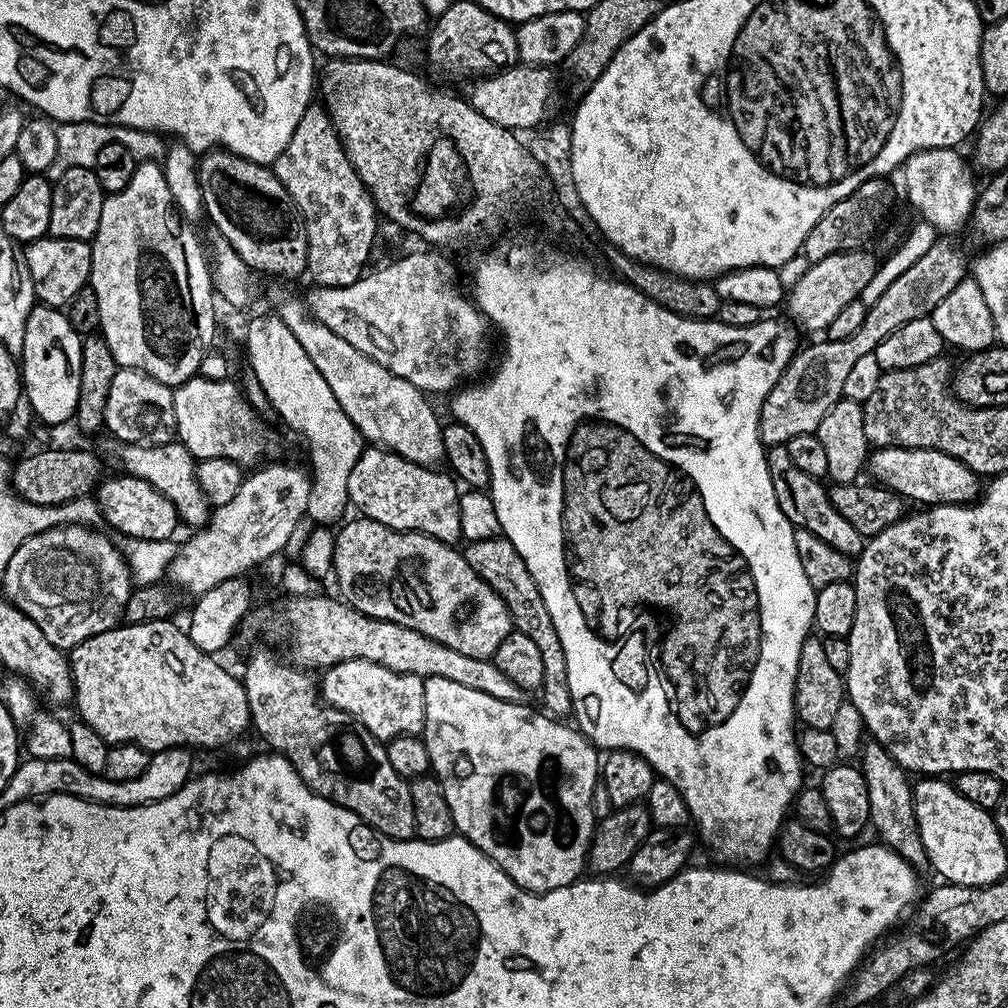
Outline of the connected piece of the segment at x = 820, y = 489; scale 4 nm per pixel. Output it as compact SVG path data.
M769 447L766 455L770 470L770 483L774 485L774 498L778 498L782 514L786 514L789 522L796 528L810 530L810 534L822 538L826 546L834 546L834 550L847 556L859 557L866 543L866 537L860 534L846 518L842 518L842 514L831 505L828 488L821 481L810 478L810 474L798 470L798 466L794 466L794 462L790 462L787 447Z

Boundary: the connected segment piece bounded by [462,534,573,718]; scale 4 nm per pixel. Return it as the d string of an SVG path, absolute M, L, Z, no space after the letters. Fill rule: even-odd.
M503 534L494 538L470 540L463 545L462 551L466 562L470 562L470 570L478 574L506 602L506 610L512 616L512 627L517 632L531 638L534 646L538 646L538 654L542 654L542 686L538 693L543 711L553 718L568 718L573 715L570 698L570 682L566 674L566 654L562 650L562 638L558 638L558 630L554 630L554 618L550 618L550 610L546 610L546 602L540 593L534 574L526 566L522 554L514 550Z

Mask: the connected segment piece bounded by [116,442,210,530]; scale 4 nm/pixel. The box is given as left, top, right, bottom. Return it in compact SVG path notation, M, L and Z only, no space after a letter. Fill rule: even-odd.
M179 442L170 444L126 444L121 443L120 449L117 450L116 456L120 459L120 464L125 473L129 476L137 476L146 482L150 482L150 486L154 486L154 490L158 490L162 494L166 494L166 498L170 498L170 502L174 502L174 510L180 516L181 521L185 525L189 524L189 529L195 530L208 522L210 515L210 501L208 495L202 490L202 486L196 477L196 465L198 463L195 456L190 454L190 450L186 450L186 446Z

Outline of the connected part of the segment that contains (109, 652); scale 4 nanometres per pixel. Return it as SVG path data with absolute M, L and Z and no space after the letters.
M171 619L141 624L121 623L102 634L86 638L70 649L74 705L79 719L86 721L109 746L137 744L149 754L167 748L220 748L236 740L252 723L250 702L246 702L244 681L227 672L217 657L204 652L188 637L187 631Z

